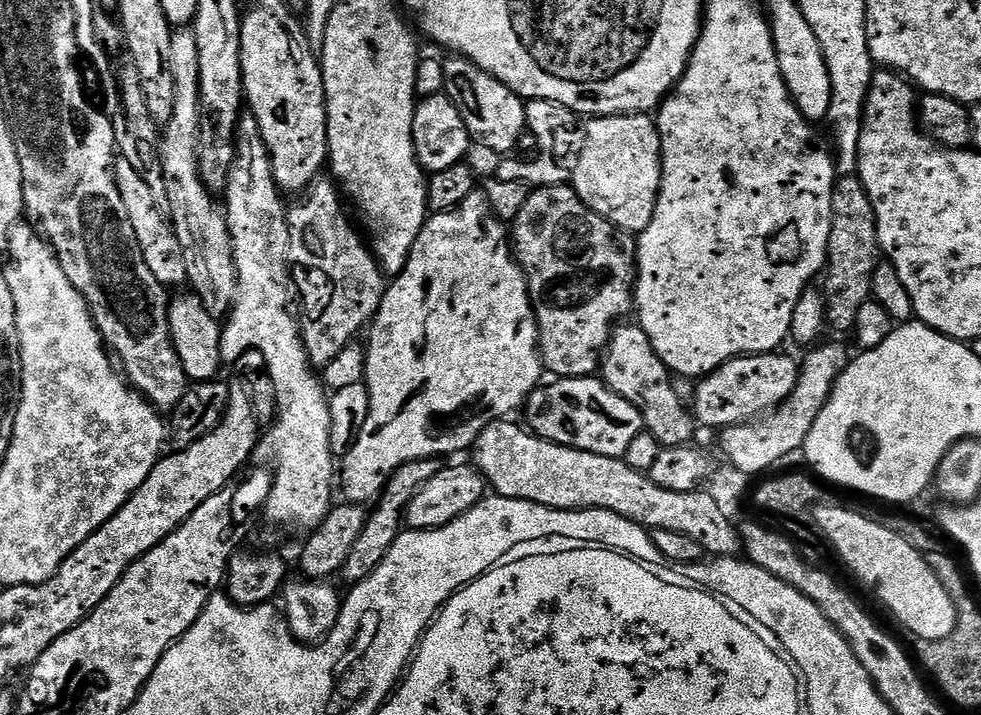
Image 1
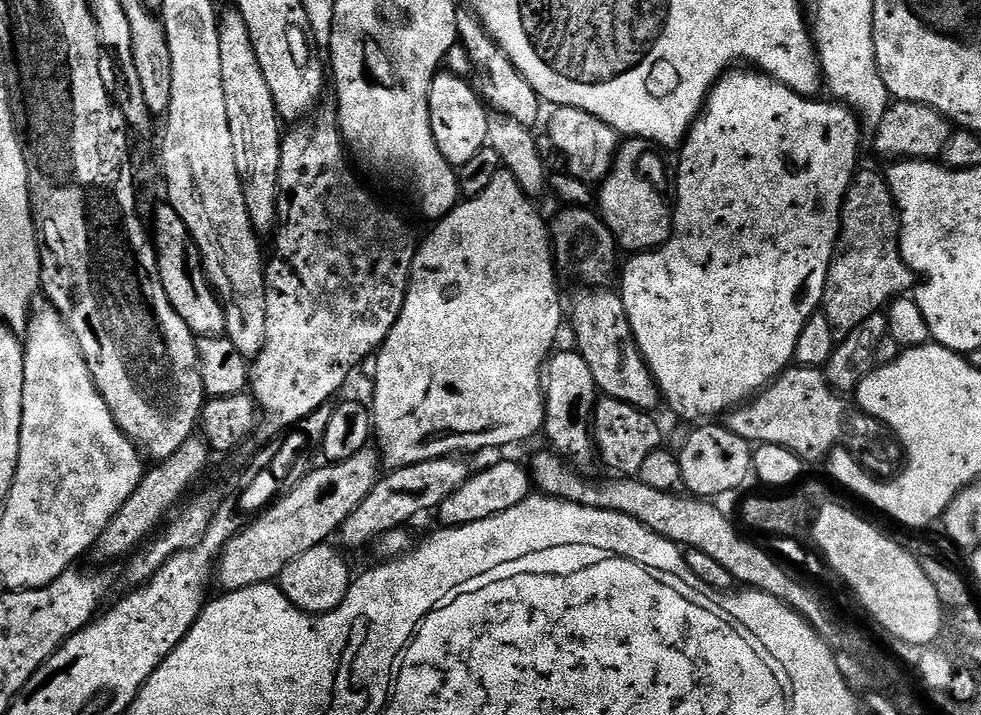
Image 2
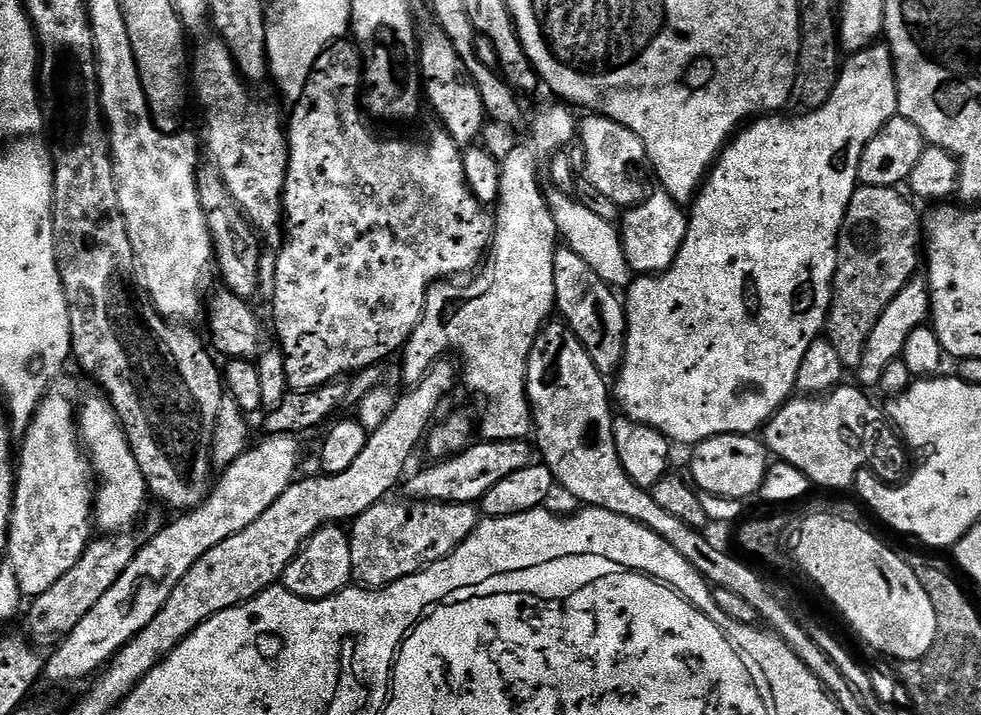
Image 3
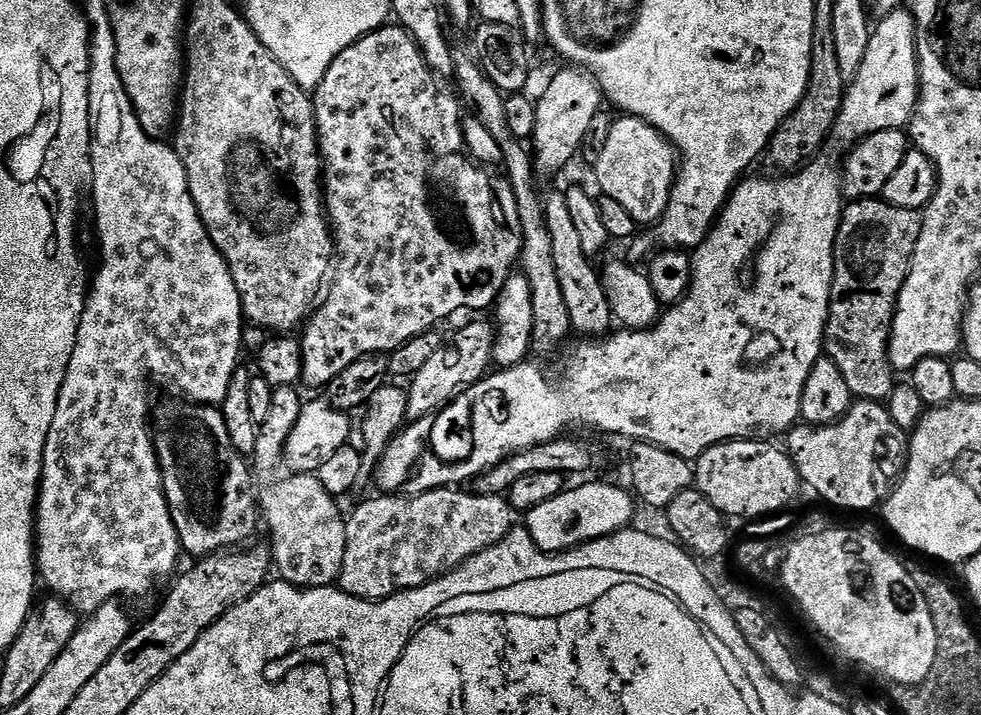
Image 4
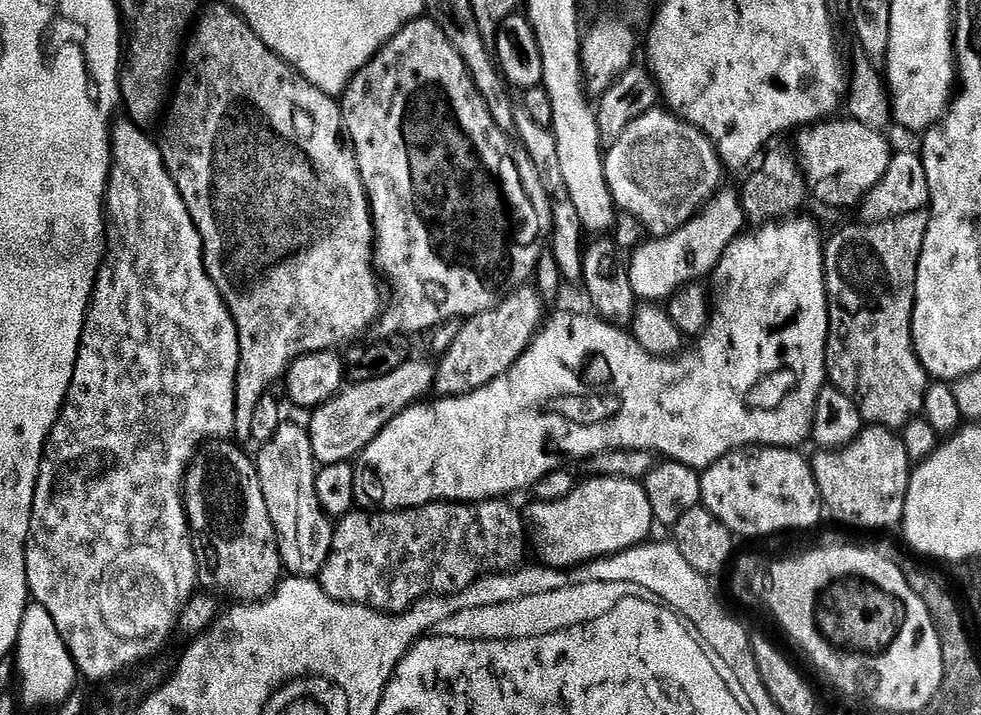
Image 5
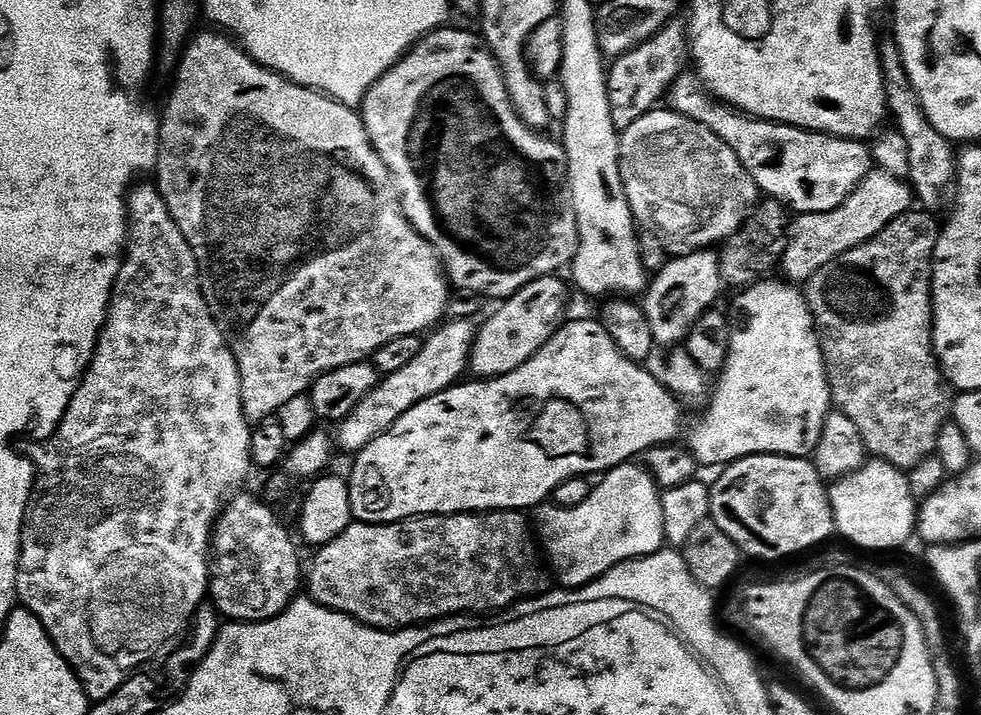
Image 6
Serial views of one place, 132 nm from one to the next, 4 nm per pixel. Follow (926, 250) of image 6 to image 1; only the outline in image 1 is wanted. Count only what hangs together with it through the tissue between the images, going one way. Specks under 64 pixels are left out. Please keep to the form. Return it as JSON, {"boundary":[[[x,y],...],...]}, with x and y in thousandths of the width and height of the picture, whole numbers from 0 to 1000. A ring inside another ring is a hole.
{"boundary":[[[876,245],[855,248],[848,267],[848,340],[846,343],[846,380],[848,375],[848,414],[846,408],[846,459],[852,464],[867,466],[873,456],[875,434],[886,424],[889,411],[889,385],[898,362],[893,301],[887,277],[881,270]]]}

